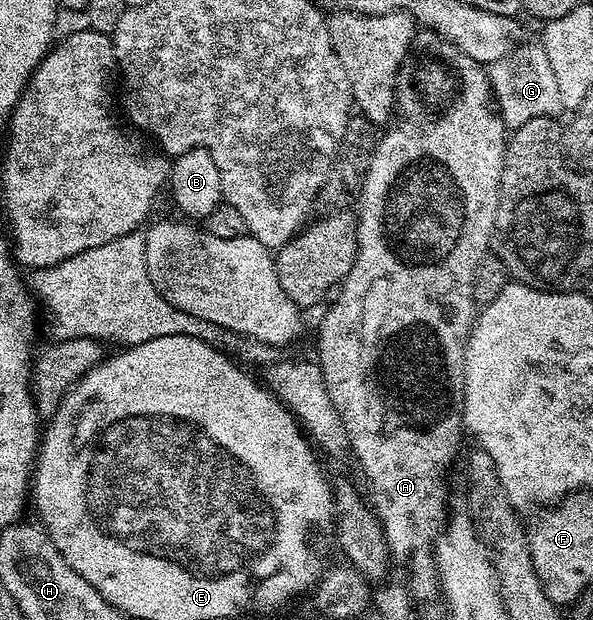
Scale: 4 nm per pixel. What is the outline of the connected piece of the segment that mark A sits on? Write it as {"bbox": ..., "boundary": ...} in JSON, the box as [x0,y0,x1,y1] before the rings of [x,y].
{"bbox":[316,29,508,603],"boundary":[[[419,29],[414,35],[414,44],[406,61],[402,63],[396,83],[396,114],[390,131],[377,139],[371,164],[363,180],[362,193],[356,198],[356,221],[358,223],[358,255],[348,272],[345,282],[337,291],[338,299],[326,310],[322,323],[318,326],[318,356],[316,363],[322,370],[328,396],[335,405],[336,412],[344,422],[344,429],[350,441],[352,458],[358,461],[362,474],[370,485],[369,501],[382,523],[383,532],[391,555],[410,558],[410,582],[408,589],[419,603],[437,599],[440,594],[438,570],[434,566],[434,544],[439,534],[446,528],[446,477],[450,465],[458,454],[464,439],[462,425],[462,385],[464,384],[464,360],[466,341],[474,326],[476,305],[474,306],[474,273],[482,262],[486,250],[491,249],[494,236],[494,221],[498,211],[502,161],[506,155],[508,127],[502,121],[498,103],[494,100],[494,89],[490,87],[490,75],[481,62],[472,60],[468,52],[460,52],[444,36],[434,30]]]}

